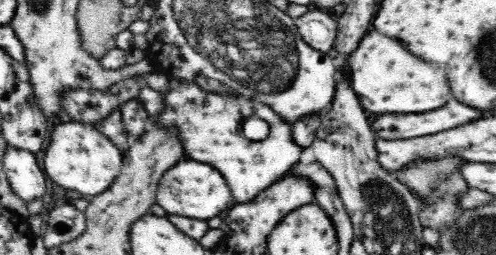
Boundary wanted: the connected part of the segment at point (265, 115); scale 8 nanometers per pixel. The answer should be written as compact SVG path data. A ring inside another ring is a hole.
M168 78L169 88L162 93L164 110L150 116L151 123L177 129L185 159L209 163L227 179L233 197L239 203L251 201L257 193L267 189L275 179L279 180L299 162L302 147L293 141L292 126L283 121L264 103L246 96L219 94L205 91L193 82ZM259 117L269 124L271 133L263 141L249 141L243 137L243 121Z

